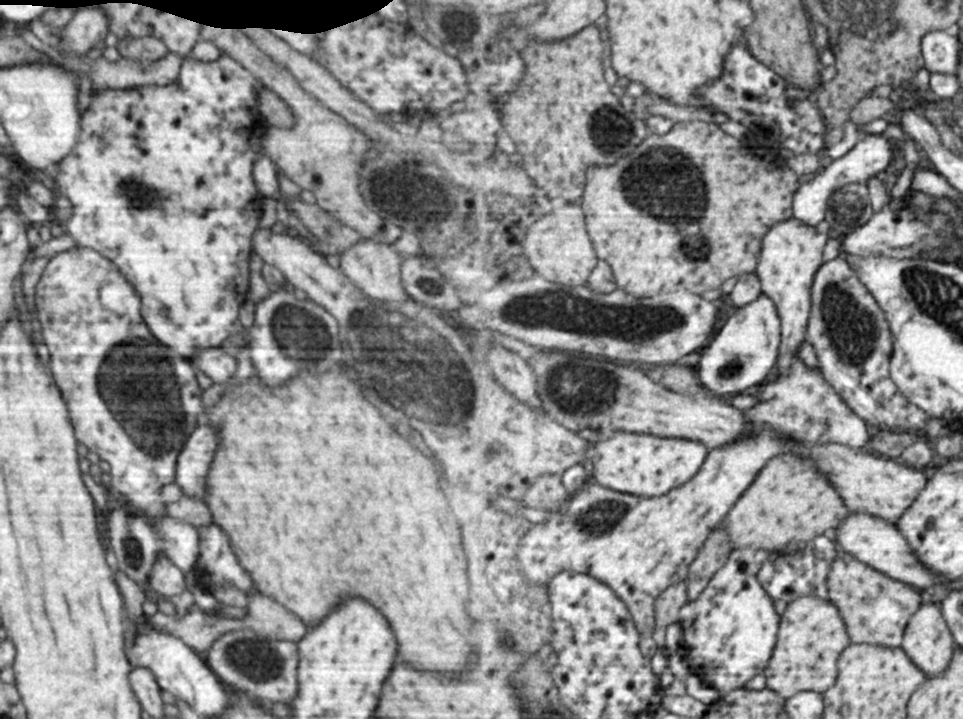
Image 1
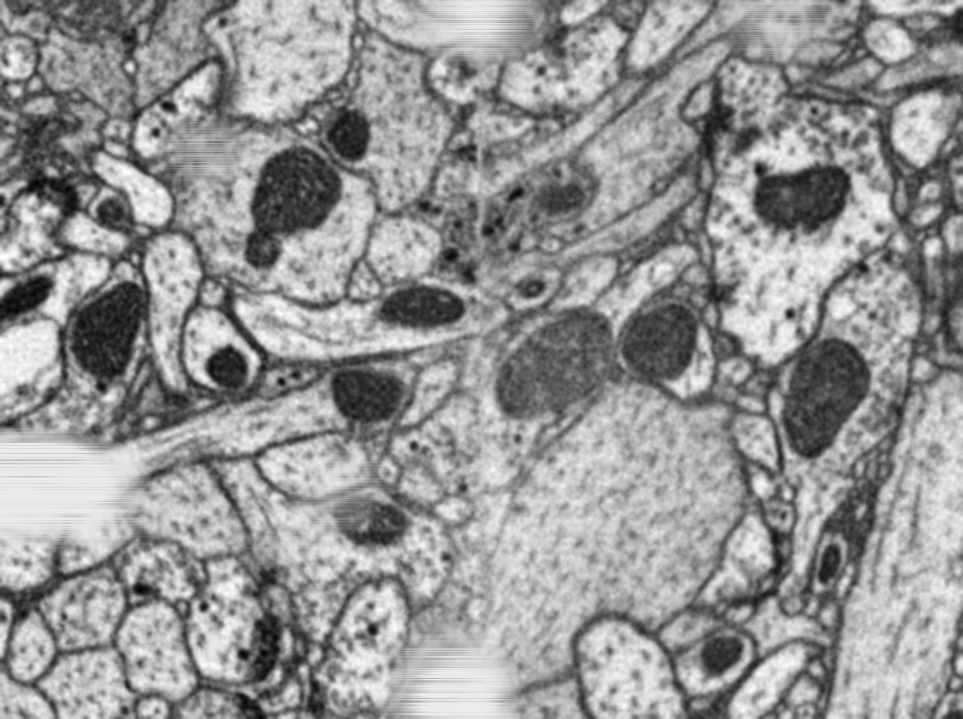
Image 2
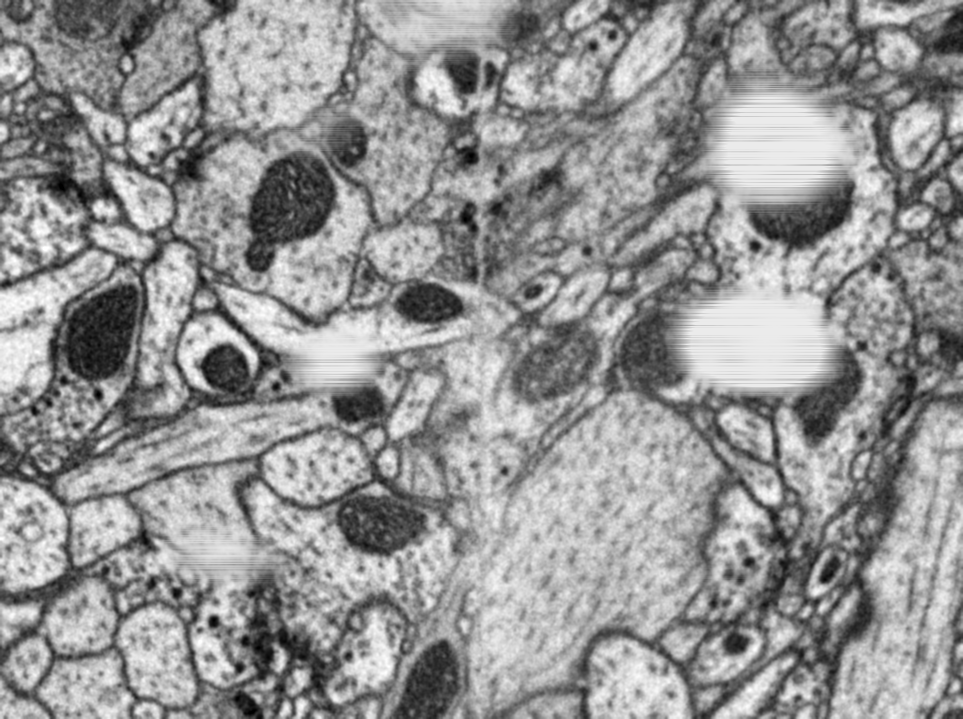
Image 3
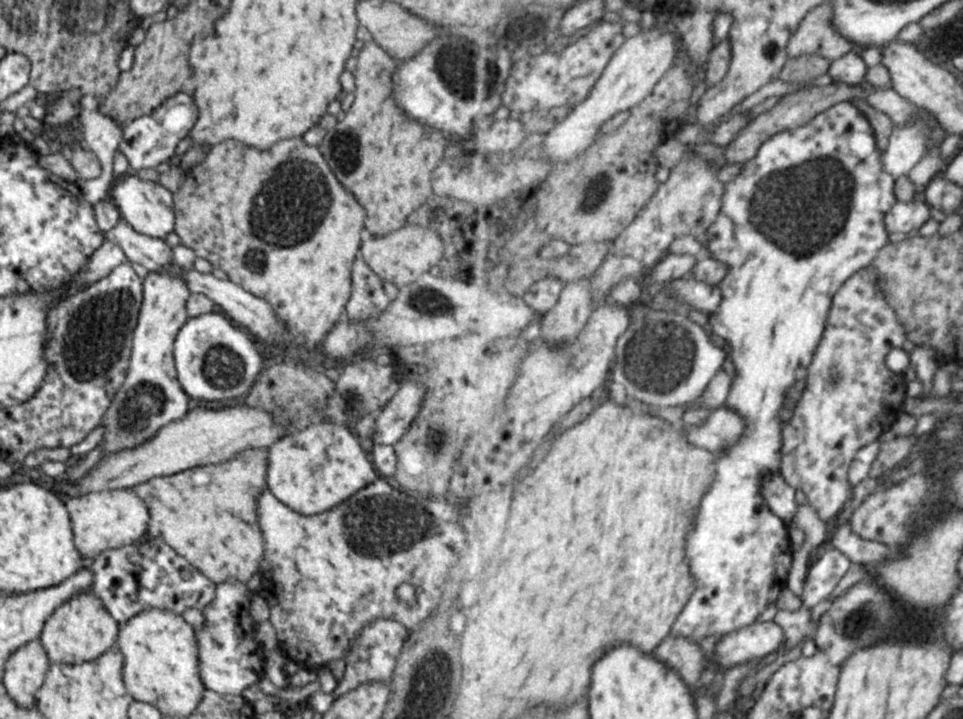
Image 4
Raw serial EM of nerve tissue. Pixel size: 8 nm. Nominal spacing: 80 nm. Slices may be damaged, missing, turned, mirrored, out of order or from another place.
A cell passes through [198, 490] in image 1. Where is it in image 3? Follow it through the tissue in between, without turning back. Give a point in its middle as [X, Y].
[754, 435]

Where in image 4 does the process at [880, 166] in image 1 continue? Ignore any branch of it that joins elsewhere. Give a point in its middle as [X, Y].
[145, 206]

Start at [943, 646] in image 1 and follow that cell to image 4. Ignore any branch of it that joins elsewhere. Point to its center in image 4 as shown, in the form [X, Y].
[24, 670]

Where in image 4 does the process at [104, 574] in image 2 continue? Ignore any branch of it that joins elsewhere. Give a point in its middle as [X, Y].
[80, 630]

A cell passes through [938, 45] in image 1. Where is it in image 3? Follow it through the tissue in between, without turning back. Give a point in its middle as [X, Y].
[13, 65]

